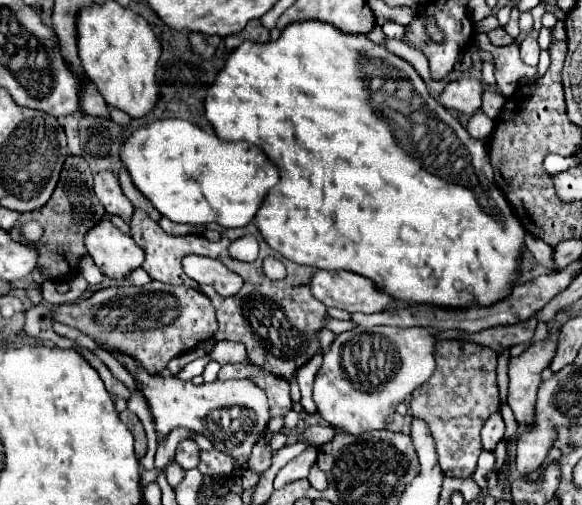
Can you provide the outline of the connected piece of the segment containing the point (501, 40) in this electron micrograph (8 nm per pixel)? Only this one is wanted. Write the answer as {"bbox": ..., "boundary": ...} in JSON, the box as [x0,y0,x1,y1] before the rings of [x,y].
{"bbox":[489,27,513,47],"boundary":[[[497,27],[495,31],[491,31],[491,33],[489,33],[489,41],[491,41],[493,45],[497,45],[497,47],[503,47],[503,45],[509,45],[513,39],[505,33],[505,29]]]}

